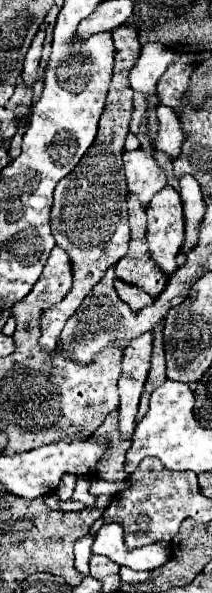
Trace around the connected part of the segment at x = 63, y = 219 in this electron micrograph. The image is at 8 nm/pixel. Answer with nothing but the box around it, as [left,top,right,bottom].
[40,25,140,357]

